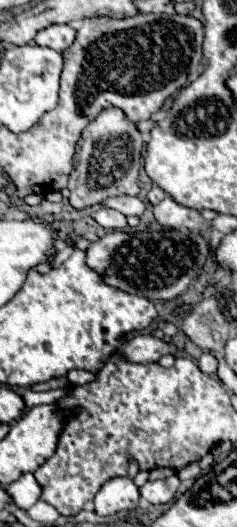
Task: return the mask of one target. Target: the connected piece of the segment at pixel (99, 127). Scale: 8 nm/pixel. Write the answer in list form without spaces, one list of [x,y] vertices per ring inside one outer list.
[[[104,110],[84,132],[76,146],[74,170],[70,172],[68,190],[70,204],[74,208],[88,208],[104,204],[110,196],[136,196],[138,188],[138,170],[140,170],[140,152],[144,140],[138,128],[124,118],[124,112]]]

